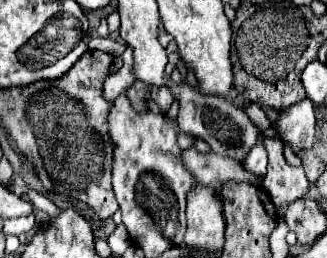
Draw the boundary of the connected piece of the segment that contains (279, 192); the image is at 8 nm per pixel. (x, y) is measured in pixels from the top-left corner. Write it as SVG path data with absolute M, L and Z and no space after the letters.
M253 102L245 108L245 112L251 118L251 122L261 128L263 146L269 154L269 170L263 180L263 188L269 192L273 204L279 210L285 210L285 206L289 202L305 196L305 192L309 188L309 180L305 178L303 170L297 170L285 162L283 142L281 142L277 130L273 130L263 108Z

